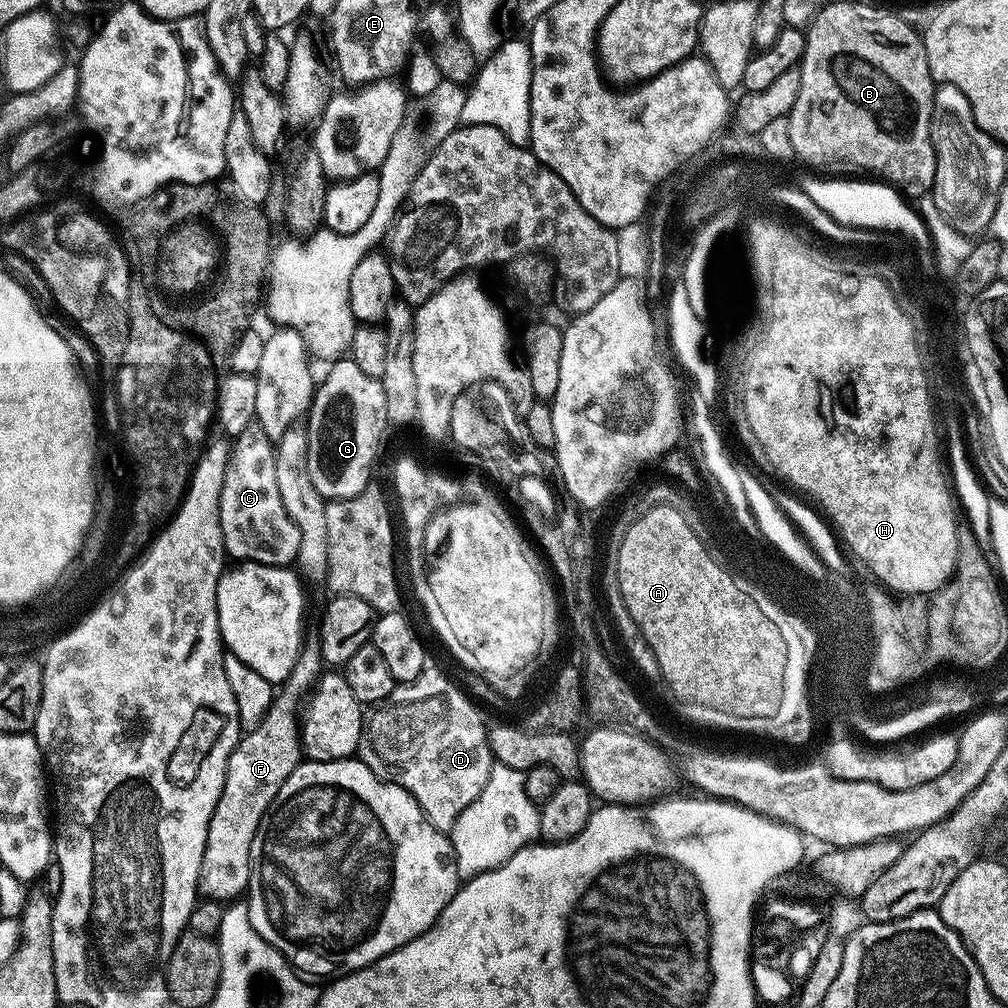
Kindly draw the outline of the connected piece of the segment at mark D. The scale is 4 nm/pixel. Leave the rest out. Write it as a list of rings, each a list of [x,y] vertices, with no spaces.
[[[425,667],[424,672],[409,684],[397,683],[393,692],[367,713],[358,758],[381,782],[402,786],[418,802],[436,831],[447,833],[462,810],[482,794],[482,786],[486,786],[486,778],[490,778],[494,761],[488,745],[488,728],[479,710],[460,693],[458,685],[448,681],[446,673],[432,667]]]

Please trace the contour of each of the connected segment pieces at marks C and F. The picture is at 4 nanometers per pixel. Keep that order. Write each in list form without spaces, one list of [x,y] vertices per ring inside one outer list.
[[[253,422],[246,426],[231,441],[228,469],[222,482],[220,525],[224,551],[231,559],[233,556],[233,561],[288,566],[296,560],[302,534],[286,512],[286,506],[282,506],[277,471],[276,445],[260,424]]]
[[[301,651],[300,661],[287,673],[288,681],[281,692],[279,689],[275,693],[266,718],[262,718],[254,730],[244,732],[236,749],[230,754],[222,794],[210,818],[206,850],[202,854],[202,866],[196,883],[196,891],[203,899],[205,896],[208,900],[232,902],[247,893],[250,882],[250,846],[254,846],[254,834],[260,819],[268,813],[278,790],[282,790],[282,782],[286,782],[286,778],[290,778],[290,774],[301,767],[298,709],[302,697],[315,685],[322,672],[319,651],[308,651]]]

